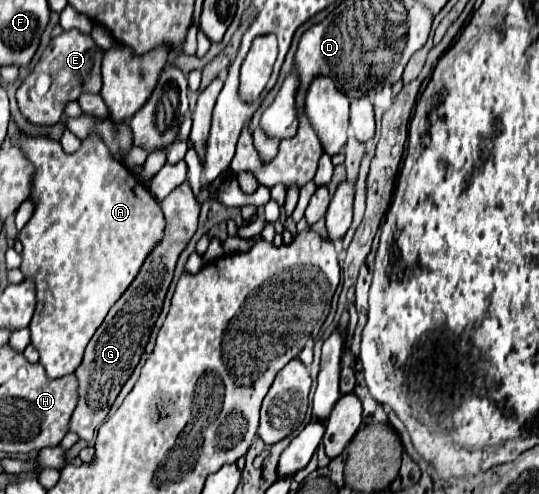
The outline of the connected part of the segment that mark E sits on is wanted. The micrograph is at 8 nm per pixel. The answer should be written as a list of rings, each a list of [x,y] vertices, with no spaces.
[[[78,29],[60,33],[50,41],[48,49],[44,51],[34,71],[20,85],[16,93],[20,111],[28,117],[28,121],[36,125],[54,125],[60,119],[68,101],[76,101],[82,91],[88,91],[88,93],[100,91],[102,57],[104,57],[104,51],[98,49],[98,45],[94,45],[92,35],[82,33]]]

